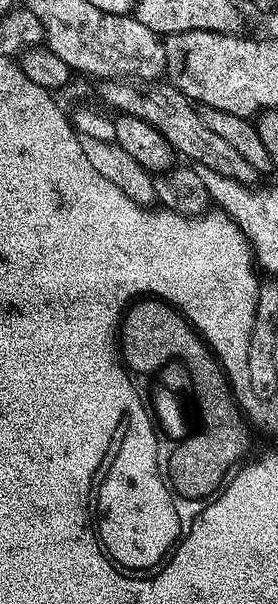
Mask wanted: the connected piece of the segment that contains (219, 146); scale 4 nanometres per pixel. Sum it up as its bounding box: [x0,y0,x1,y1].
[98,79,256,185]

